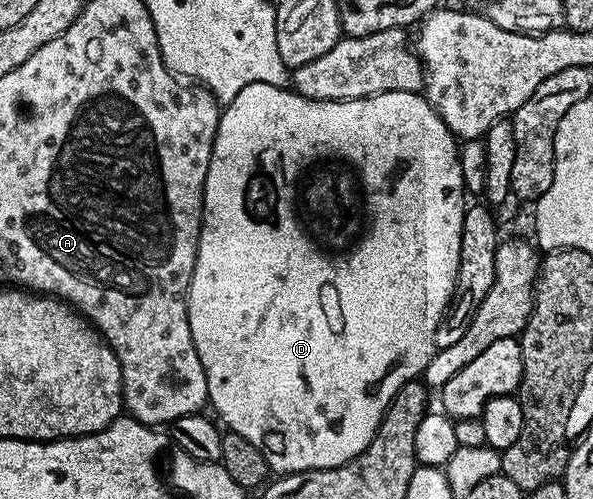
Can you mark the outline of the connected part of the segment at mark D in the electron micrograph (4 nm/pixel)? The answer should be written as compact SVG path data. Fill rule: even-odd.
M247 84L235 100L231 100L221 110L221 119L217 125L217 135L213 141L211 164L207 168L207 180L203 192L203 212L201 213L201 235L197 245L197 259L189 285L189 303L187 316L191 324L191 340L195 344L195 352L199 352L199 364L203 364L203 372L207 376L208 405L213 406L212 413L230 431L238 433L249 440L266 458L266 464L274 475L298 474L304 470L326 470L347 464L355 456L359 456L371 444L391 400L403 388L403 384L420 379L424 375L427 364L435 353L435 332L445 316L453 293L457 287L459 272L459 248L463 232L463 216L467 209L465 202L465 178L461 175L461 158L457 155L458 139L447 128L447 124L437 114L437 109L429 103L424 93L415 90L388 90L370 98L352 98L346 102L320 102L314 98L304 98L292 88L282 88L271 84Z

